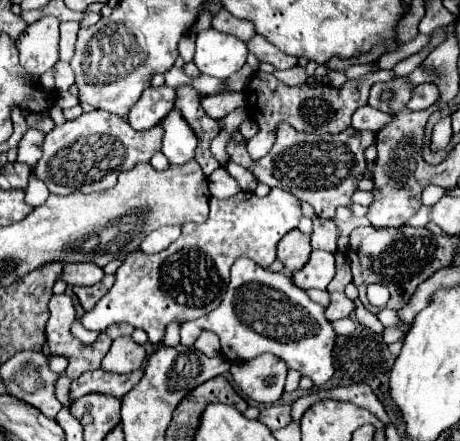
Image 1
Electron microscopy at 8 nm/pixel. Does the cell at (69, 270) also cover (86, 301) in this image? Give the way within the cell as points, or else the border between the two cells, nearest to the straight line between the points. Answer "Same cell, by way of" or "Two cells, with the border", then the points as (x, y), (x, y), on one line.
Two cells, with the border (73, 288), (76, 285), (95, 285), (96, 283), (99, 283), (105, 277), (105, 275)

